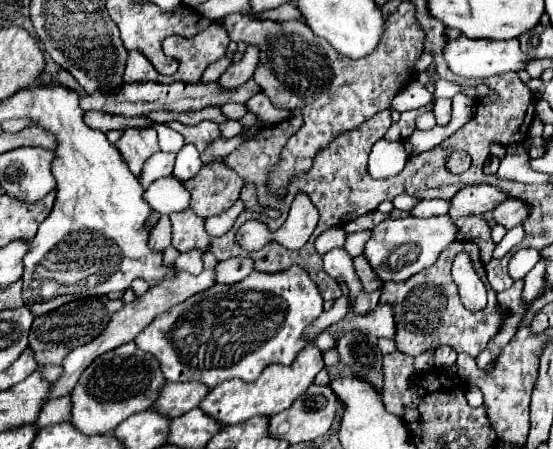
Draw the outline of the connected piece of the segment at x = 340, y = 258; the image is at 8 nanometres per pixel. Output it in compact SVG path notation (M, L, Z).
M334 248L328 254L324 254L324 262L326 262L326 272L330 276L334 276L334 278L342 276L348 282L348 290L350 290L350 296L354 300L354 296L362 290L362 284L354 272L352 258L348 256L348 252L342 248Z

